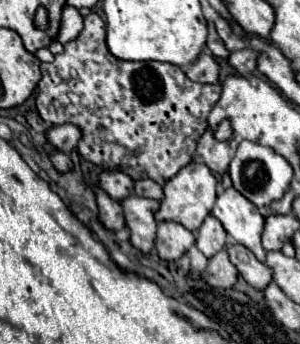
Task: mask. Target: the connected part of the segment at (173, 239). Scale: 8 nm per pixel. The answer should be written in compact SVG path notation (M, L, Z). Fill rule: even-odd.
M164 221L158 223L158 235L156 235L156 251L162 259L174 261L180 259L192 245L194 245L194 233L188 231L184 225L176 221Z

